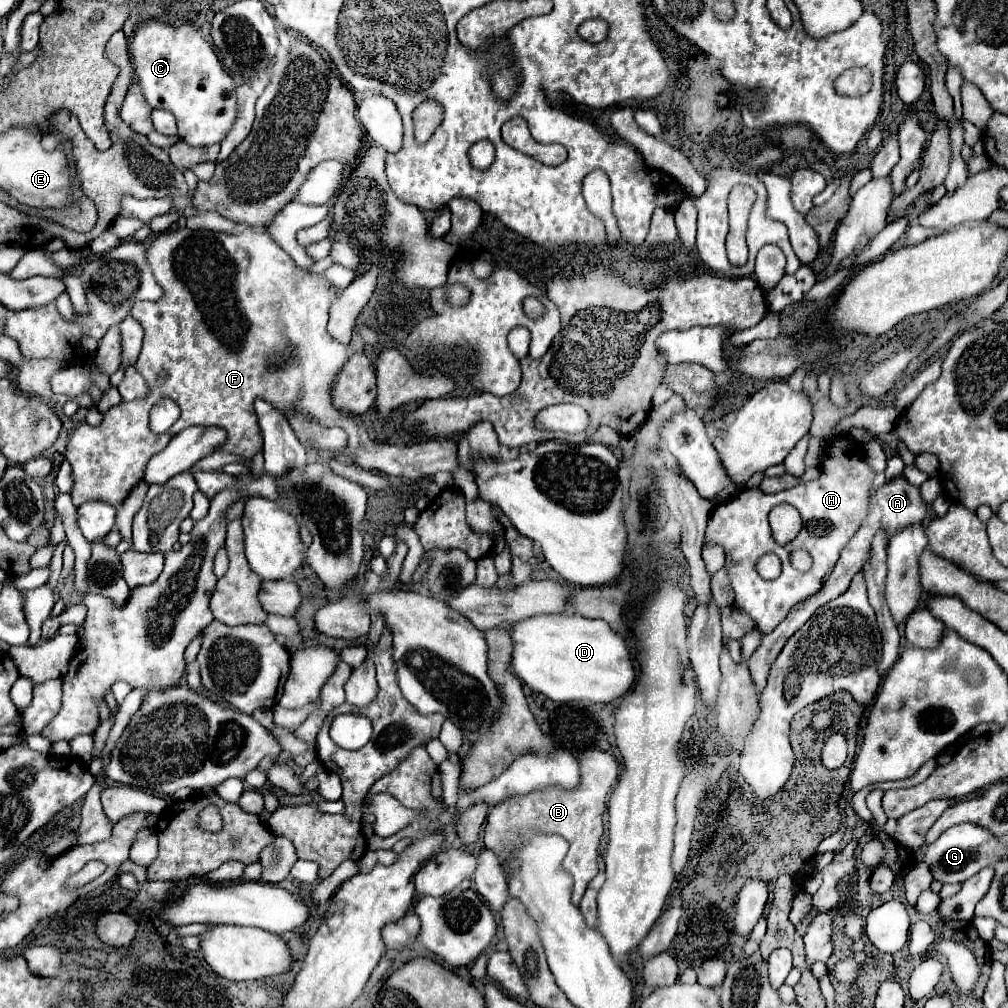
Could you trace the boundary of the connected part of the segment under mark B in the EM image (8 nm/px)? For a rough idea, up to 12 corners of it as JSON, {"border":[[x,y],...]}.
{"border":[[577,755],[575,789],[547,787],[491,807],[485,847],[507,857],[527,829],[569,841],[575,905],[599,871],[615,759]]}

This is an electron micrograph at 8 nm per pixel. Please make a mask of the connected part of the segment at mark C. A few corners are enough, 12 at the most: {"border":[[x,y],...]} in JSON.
{"border":[[195,25],[135,27],[135,81],[181,141],[221,143],[237,85]]}

